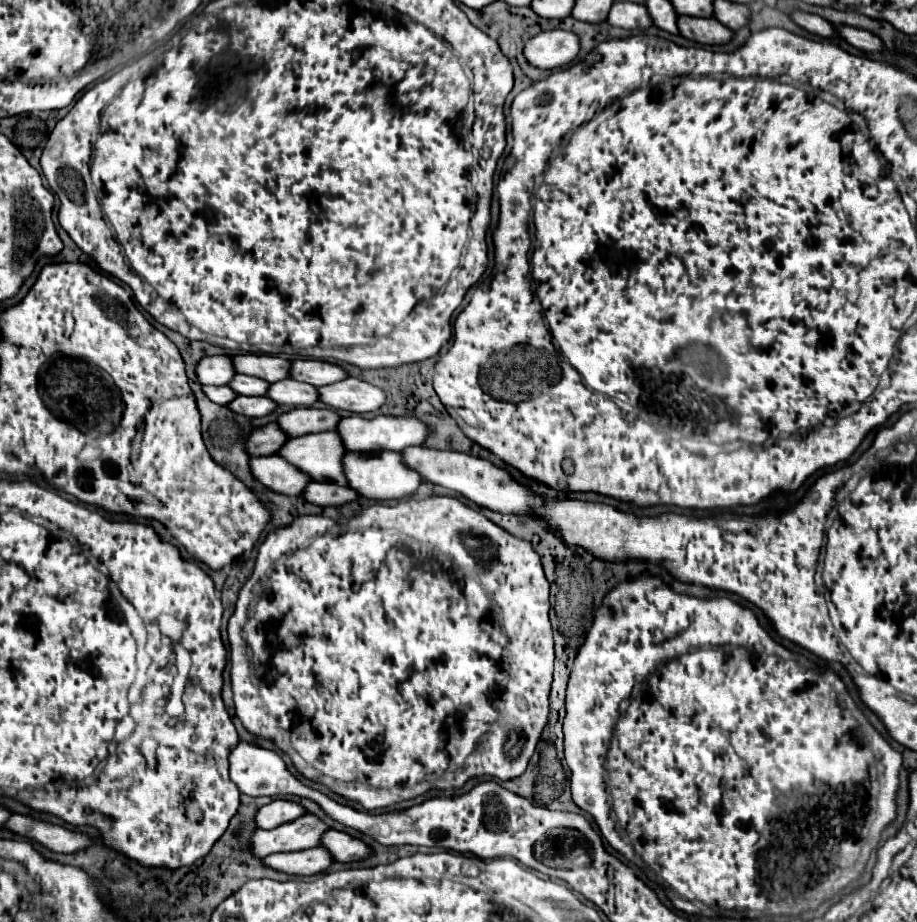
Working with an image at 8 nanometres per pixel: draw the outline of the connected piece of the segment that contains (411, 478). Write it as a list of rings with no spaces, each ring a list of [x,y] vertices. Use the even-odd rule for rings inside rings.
[[[346,452],[342,458],[342,470],[346,472],[346,482],[352,490],[356,490],[364,498],[372,500],[396,500],[402,496],[410,496],[422,482],[418,472],[410,472],[398,456],[398,452]]]

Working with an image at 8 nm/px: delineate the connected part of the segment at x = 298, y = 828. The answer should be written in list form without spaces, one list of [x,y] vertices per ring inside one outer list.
[[[304,814],[292,822],[286,822],[274,830],[254,830],[250,836],[250,852],[254,856],[264,858],[274,852],[294,852],[294,850],[306,850],[318,846],[318,840],[322,832],[326,830],[324,822],[320,822],[316,816]]]

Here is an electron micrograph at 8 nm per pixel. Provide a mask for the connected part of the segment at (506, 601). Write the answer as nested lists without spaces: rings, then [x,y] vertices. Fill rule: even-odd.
[[[430,496],[424,500],[410,498],[406,502],[400,500],[396,506],[374,504],[360,516],[348,520],[348,524],[324,516],[298,516],[290,526],[268,532],[258,546],[254,572],[246,580],[242,594],[248,594],[250,598],[250,590],[254,602],[250,600],[248,604],[248,620],[244,624],[244,642],[250,652],[250,660],[244,660],[248,662],[248,668],[242,668],[240,656],[236,656],[236,650],[230,650],[230,682],[236,716],[250,734],[272,740],[284,754],[288,754],[304,778],[328,786],[350,802],[360,802],[366,810],[378,810],[410,800],[428,790],[462,788],[470,778],[490,776],[506,782],[526,772],[530,756],[534,754],[548,722],[548,696],[554,672],[554,638],[548,618],[550,584],[544,576],[540,556],[530,548],[530,542],[508,534],[482,512],[472,510],[450,496]],[[496,606],[502,614],[502,620],[498,620],[498,634],[502,636],[500,644],[494,642],[494,626],[490,618],[492,608]]]

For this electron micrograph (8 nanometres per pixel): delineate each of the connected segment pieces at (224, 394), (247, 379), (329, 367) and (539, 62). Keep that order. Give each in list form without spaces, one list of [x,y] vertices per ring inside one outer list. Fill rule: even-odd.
[[[202,386],[202,390],[214,404],[222,404],[222,406],[236,398],[236,394],[228,386]]]
[[[236,374],[234,380],[230,380],[228,384],[234,392],[266,392],[268,390],[268,382],[254,378],[254,376],[244,376],[244,374]]]
[[[296,358],[290,364],[290,378],[298,380],[298,382],[314,384],[316,388],[332,384],[334,380],[336,382],[344,380],[346,376],[348,374],[340,366],[330,364],[330,362],[322,362],[322,360],[302,360],[302,358]],[[332,376],[336,376],[336,378],[332,378]]]
[[[548,30],[526,40],[524,58],[536,68],[554,70],[568,66],[578,56],[578,50],[578,36],[566,30]]]

